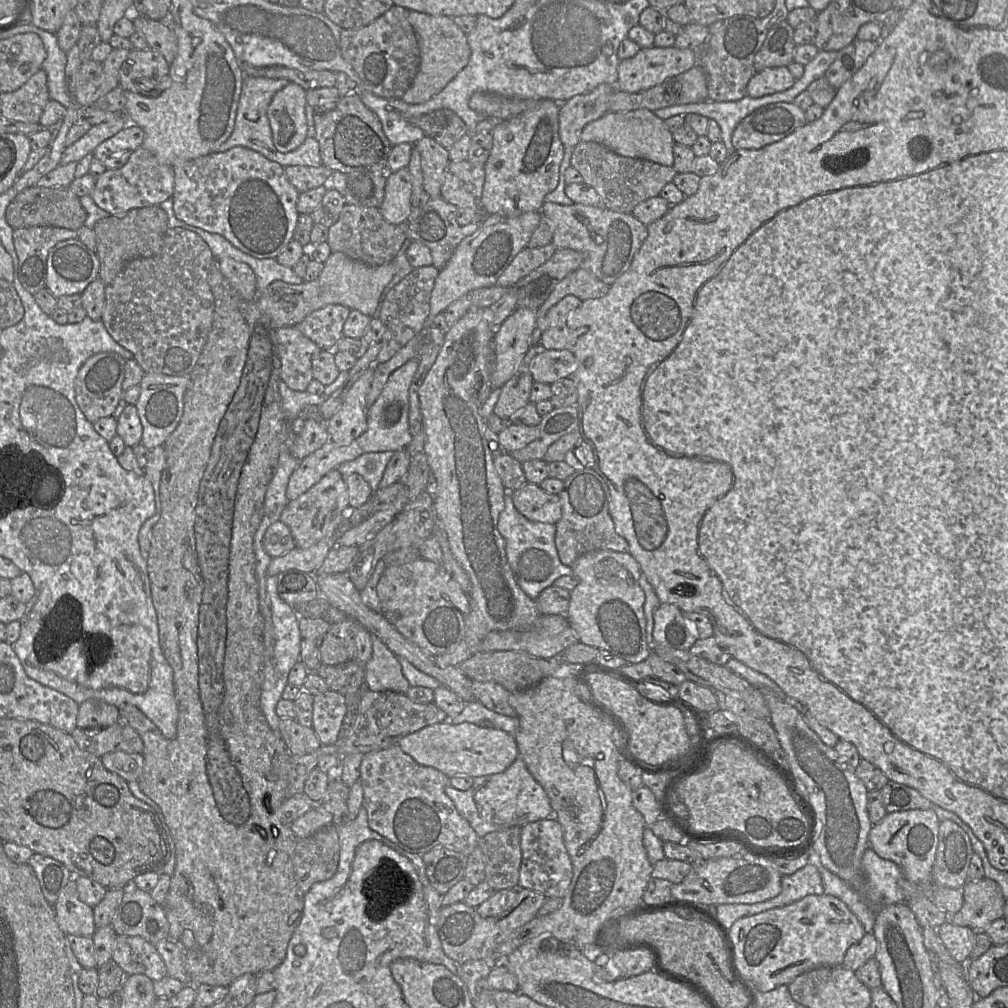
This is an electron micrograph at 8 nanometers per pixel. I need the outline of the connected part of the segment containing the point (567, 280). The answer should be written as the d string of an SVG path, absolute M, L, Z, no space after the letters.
M579 268L564 277L553 289L543 305L537 310L536 328L531 337L531 345L539 345L542 333L547 328L549 310L565 296L572 295L582 300L603 297L610 285L599 280L588 270Z

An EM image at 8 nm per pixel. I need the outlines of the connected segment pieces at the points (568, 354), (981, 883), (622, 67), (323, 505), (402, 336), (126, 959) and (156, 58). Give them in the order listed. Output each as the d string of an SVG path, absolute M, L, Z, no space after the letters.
M541 349L529 364L534 382L549 385L571 377L575 369L576 358L570 350Z
M987 877L968 880L962 887L962 892L962 908L949 916L949 921L953 924L979 931L1004 917L1006 899L996 881Z
M672 47L640 48L631 58L620 60L616 89L634 93L649 89L697 65L697 52Z
M333 469L306 493L289 501L282 511L280 521L289 527L296 547L309 548L321 539L334 535L349 510L345 477L338 469Z
M433 265L415 268L388 292L379 317L386 327L386 332L382 338L382 346L377 356L377 363L390 360L425 326L430 314L431 293L439 271Z
M117 935L113 951L113 961L123 969L126 976L143 974L152 981L159 981L168 975L165 962L155 945L138 936Z
M151 48L130 50L119 72L119 87L143 96L156 97L168 86L170 63Z

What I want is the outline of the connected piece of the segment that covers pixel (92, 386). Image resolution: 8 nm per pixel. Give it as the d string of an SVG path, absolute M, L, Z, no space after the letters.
M99 352L90 356L79 368L75 379L75 398L86 419L94 423L100 418L113 416L118 418L123 407L126 359L114 352Z

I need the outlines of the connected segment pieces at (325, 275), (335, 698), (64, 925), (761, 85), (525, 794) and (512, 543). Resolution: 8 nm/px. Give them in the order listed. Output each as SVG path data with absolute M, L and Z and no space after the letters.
M332 252L324 263L318 279L312 282L304 281L301 284L274 281L258 294L257 305L276 329L296 326L315 310L331 304L344 305L373 317L384 288L395 274L396 267L392 262L386 265L369 266L341 252Z
M330 689L313 696L312 728L322 746L334 745L347 712L345 697Z
M75 877L63 889L53 910L59 928L65 935L92 938L96 930L93 908L80 900Z
M786 66L766 68L756 72L747 86L747 95L760 98L765 95L782 92L793 86L795 78Z
M520 756L503 772L473 777L473 785L468 790L461 791L447 784L445 793L480 838L490 832L522 827L553 815L548 795Z
M509 491L505 493L504 500L505 507L499 515L497 527L505 540L507 561L518 586L536 601L542 590L554 585L559 577L572 575L573 571L559 559L555 545L555 524L532 522L525 518L515 508Z

